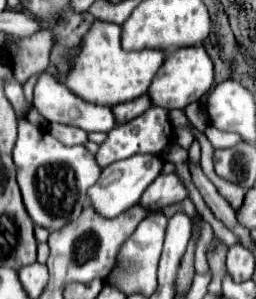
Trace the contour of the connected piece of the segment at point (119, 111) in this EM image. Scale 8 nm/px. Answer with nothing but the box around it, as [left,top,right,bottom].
[112,94,152,124]

